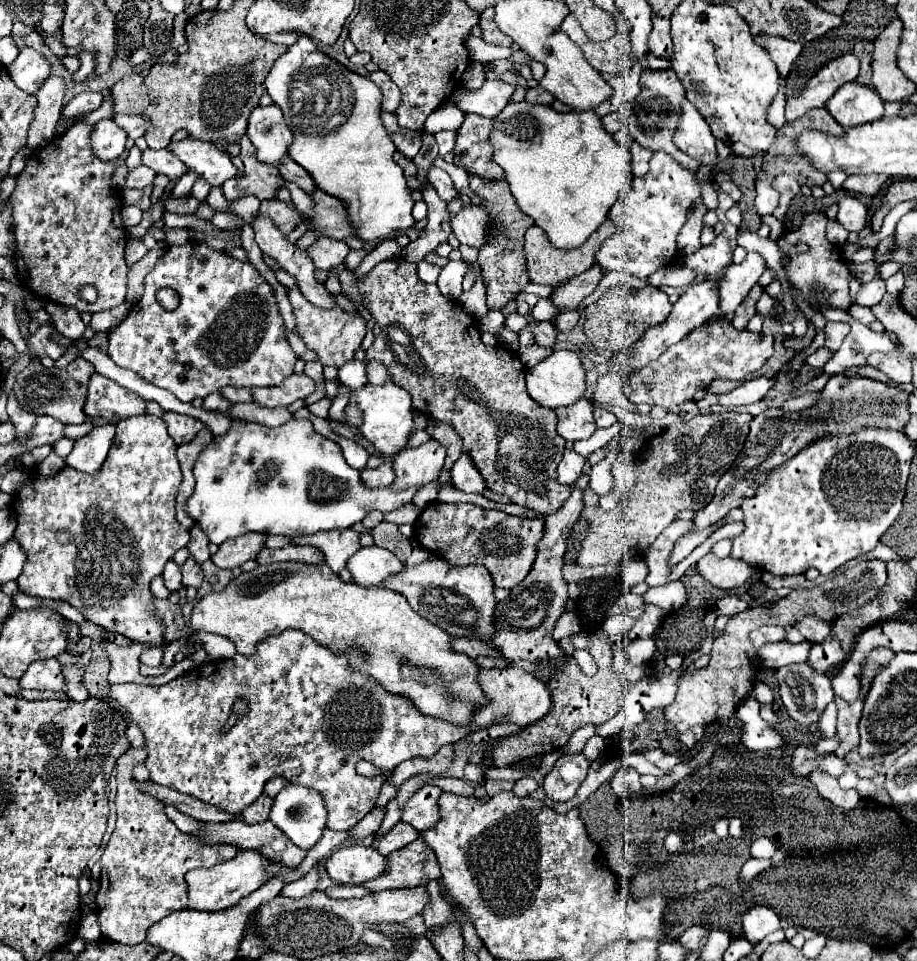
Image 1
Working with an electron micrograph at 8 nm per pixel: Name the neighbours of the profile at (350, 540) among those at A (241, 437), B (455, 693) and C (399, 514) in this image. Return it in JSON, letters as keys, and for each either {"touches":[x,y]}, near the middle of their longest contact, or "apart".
{"A":{"touches":[321,530]},"B":{"touches":[330,568]},"C":"apart"}

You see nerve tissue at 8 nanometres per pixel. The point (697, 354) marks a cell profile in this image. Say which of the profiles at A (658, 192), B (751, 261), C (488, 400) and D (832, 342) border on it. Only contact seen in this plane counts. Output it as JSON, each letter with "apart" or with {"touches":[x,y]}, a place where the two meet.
{"A":"apart","B":{"touches":[713,323]},"C":"apart","D":"apart"}

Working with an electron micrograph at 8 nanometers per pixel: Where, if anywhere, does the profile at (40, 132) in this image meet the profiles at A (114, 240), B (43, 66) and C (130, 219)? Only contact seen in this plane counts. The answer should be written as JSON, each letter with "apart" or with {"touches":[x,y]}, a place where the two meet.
{"A":{"touches":[45,143]},"B":{"touches":[41,85]},"C":"apart"}

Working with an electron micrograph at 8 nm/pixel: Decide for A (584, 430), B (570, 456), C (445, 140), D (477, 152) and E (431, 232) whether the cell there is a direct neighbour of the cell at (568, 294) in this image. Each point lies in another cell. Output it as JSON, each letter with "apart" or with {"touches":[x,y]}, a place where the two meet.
{"A":"apart","B":"apart","C":"apart","D":"apart","E":"apart"}

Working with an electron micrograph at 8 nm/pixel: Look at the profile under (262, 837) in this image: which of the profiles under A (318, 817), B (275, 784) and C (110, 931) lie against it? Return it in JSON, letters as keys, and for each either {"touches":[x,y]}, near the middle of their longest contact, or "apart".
{"A":{"touches":[286,835]},"B":"apart","C":{"touches":[218,843]}}

